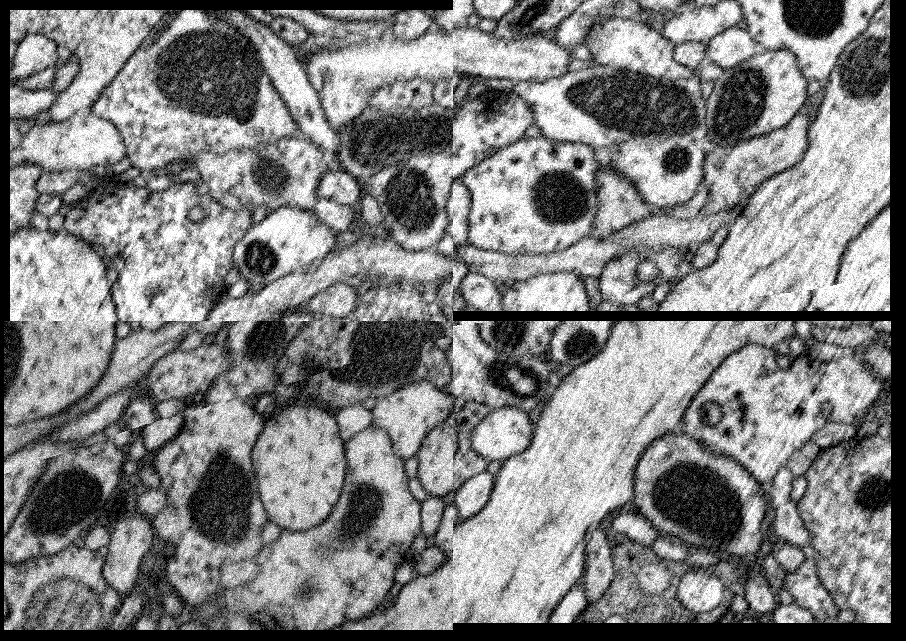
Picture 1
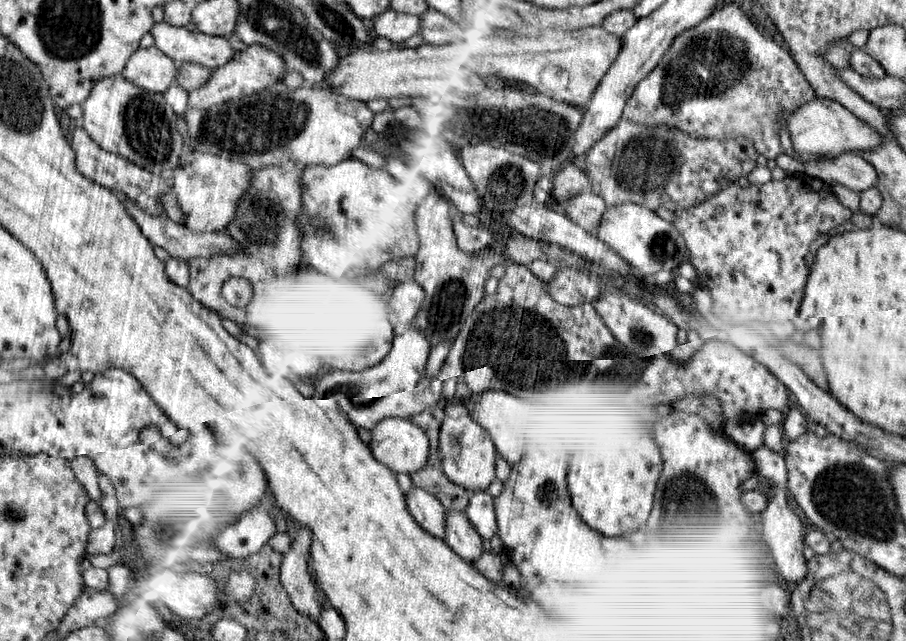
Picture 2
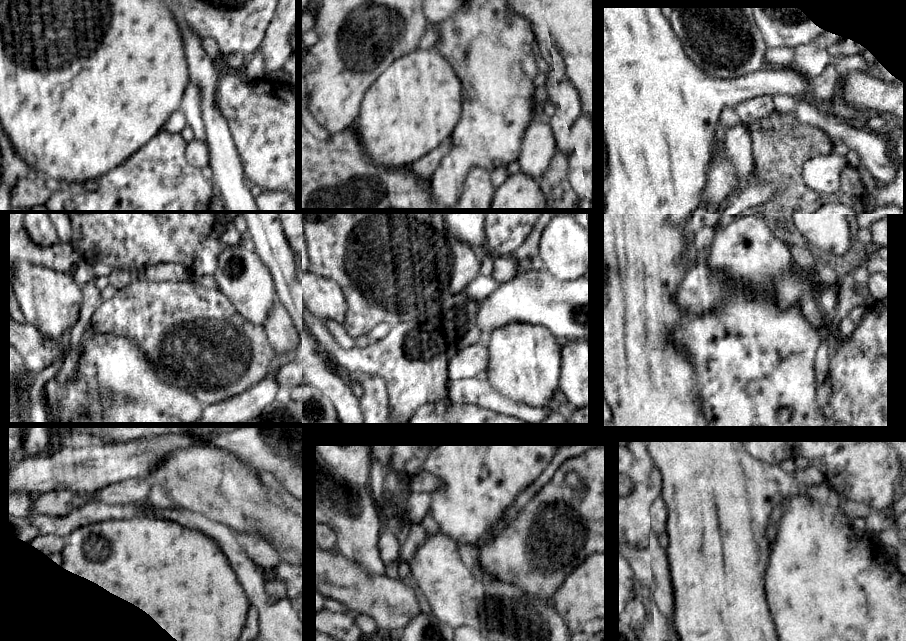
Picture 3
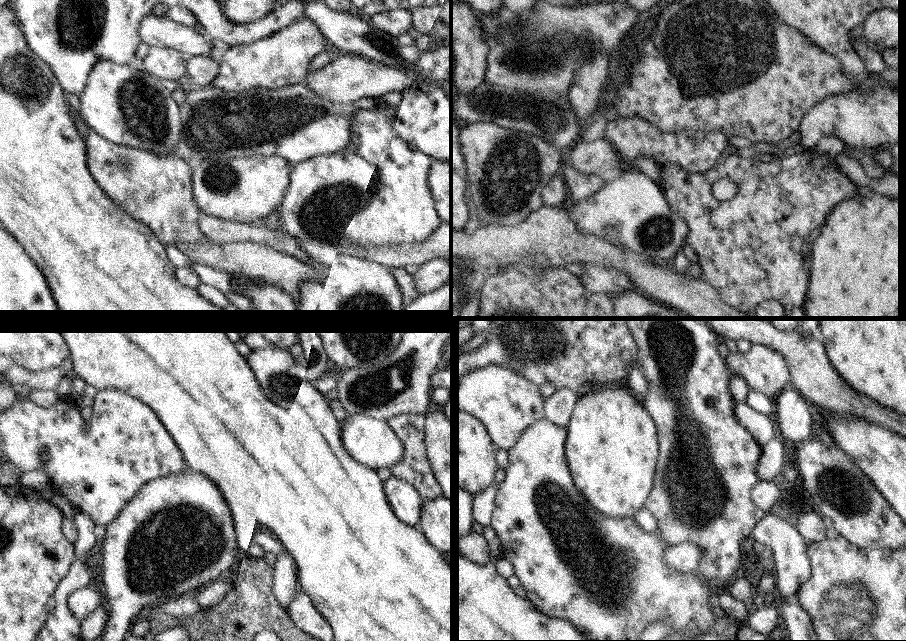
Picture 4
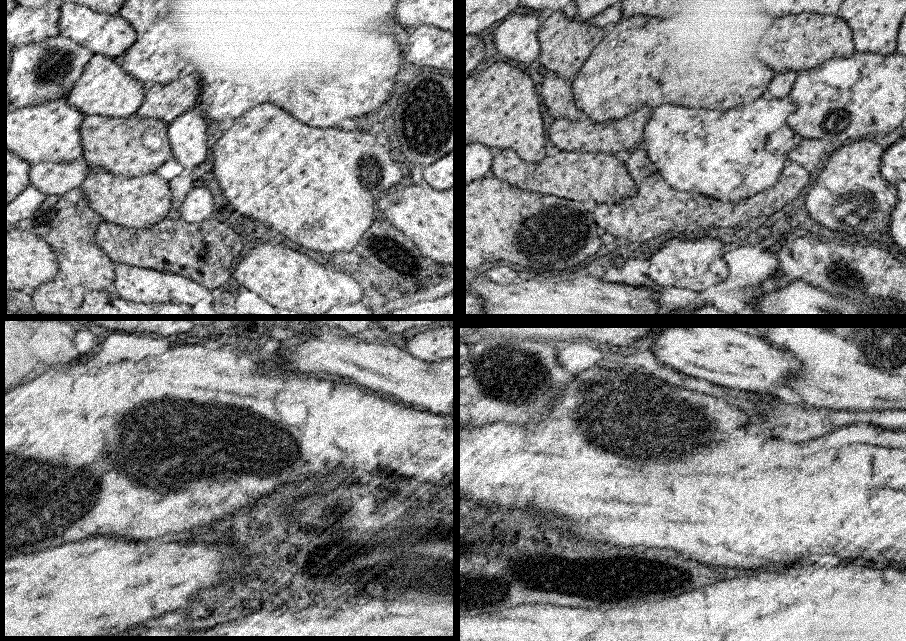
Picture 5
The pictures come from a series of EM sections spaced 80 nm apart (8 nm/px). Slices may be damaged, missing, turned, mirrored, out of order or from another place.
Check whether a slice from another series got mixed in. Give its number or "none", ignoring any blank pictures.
5

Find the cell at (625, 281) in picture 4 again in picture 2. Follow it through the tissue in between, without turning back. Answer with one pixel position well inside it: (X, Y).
(570, 287)

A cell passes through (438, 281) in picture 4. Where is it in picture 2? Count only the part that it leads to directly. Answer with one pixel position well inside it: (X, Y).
(408, 300)

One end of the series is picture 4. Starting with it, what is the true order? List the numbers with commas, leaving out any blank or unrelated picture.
4, 1, 2, 3

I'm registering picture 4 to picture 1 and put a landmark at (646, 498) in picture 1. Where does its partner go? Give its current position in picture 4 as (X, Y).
(223, 542)

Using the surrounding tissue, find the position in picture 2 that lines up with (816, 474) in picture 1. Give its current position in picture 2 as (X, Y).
(72, 493)

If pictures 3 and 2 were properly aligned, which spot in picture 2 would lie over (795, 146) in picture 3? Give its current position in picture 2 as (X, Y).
(265, 639)

